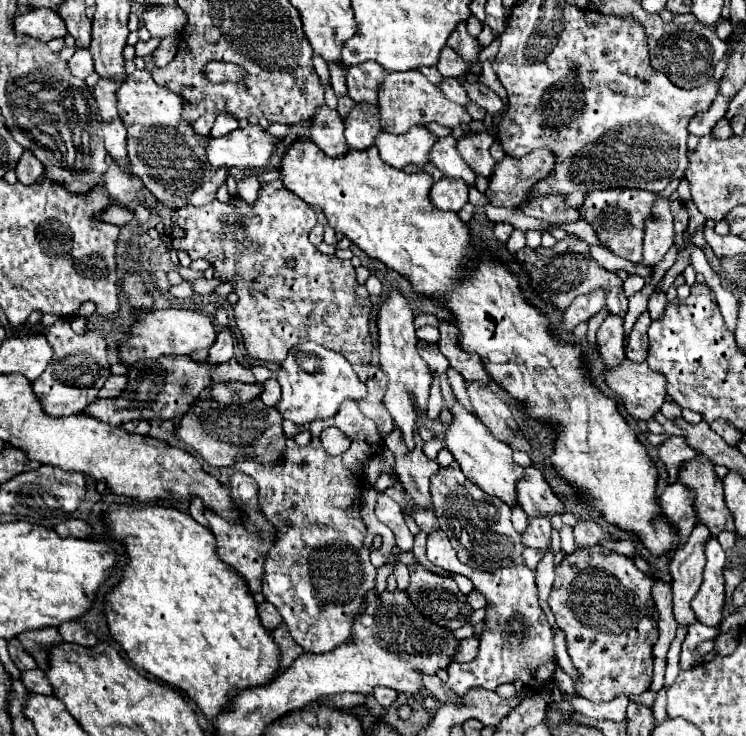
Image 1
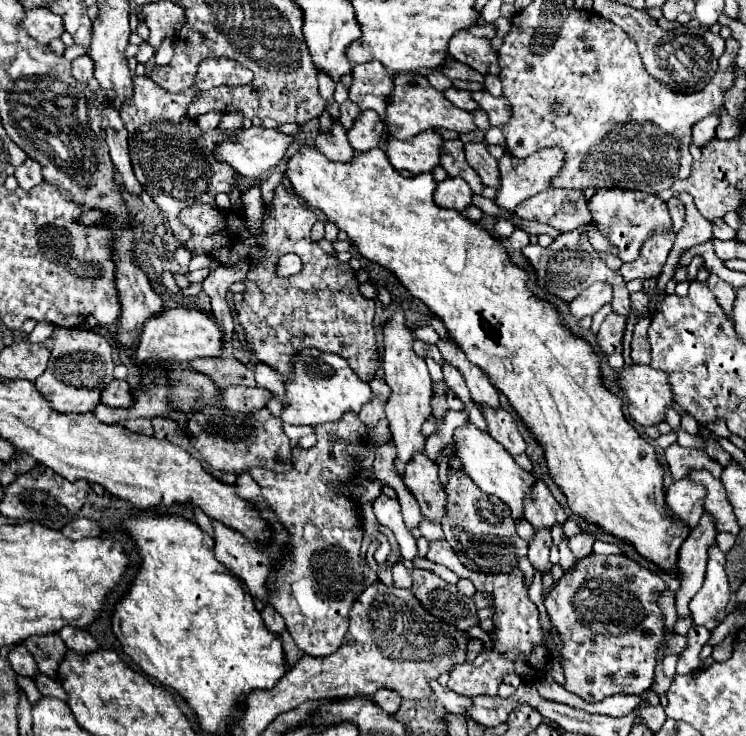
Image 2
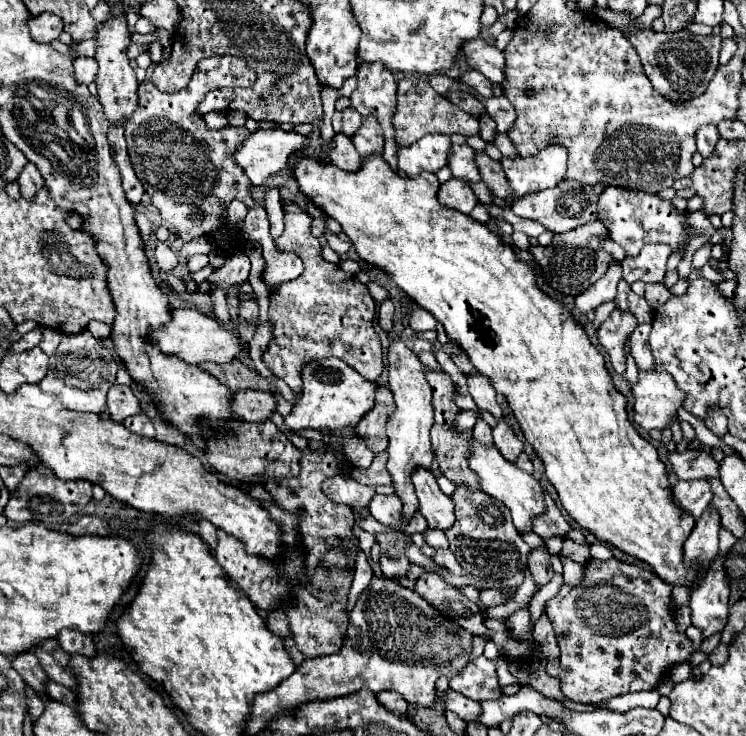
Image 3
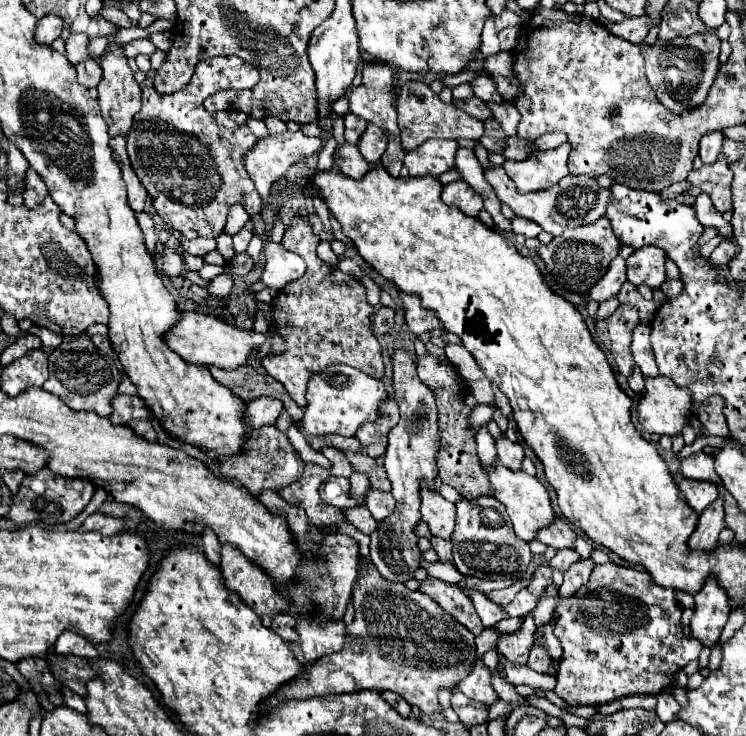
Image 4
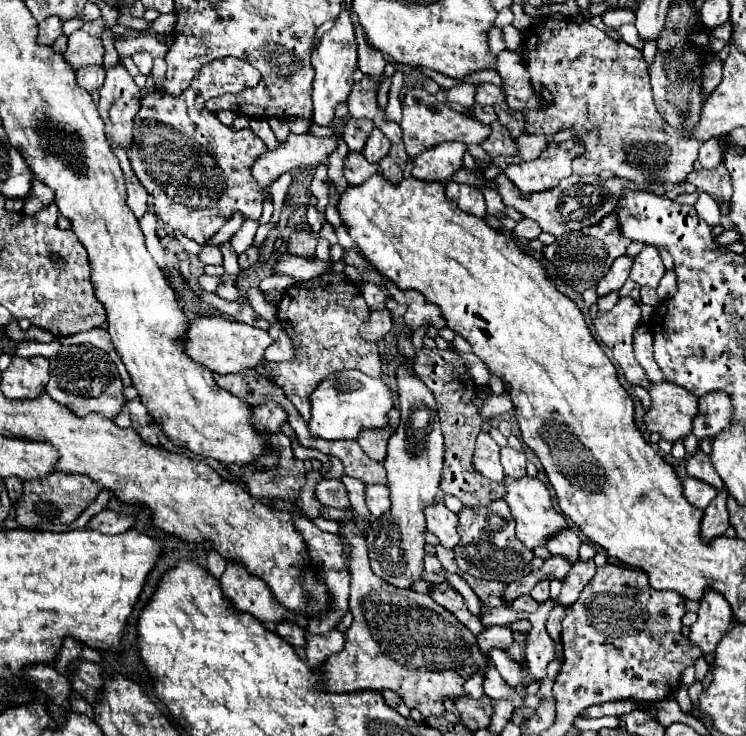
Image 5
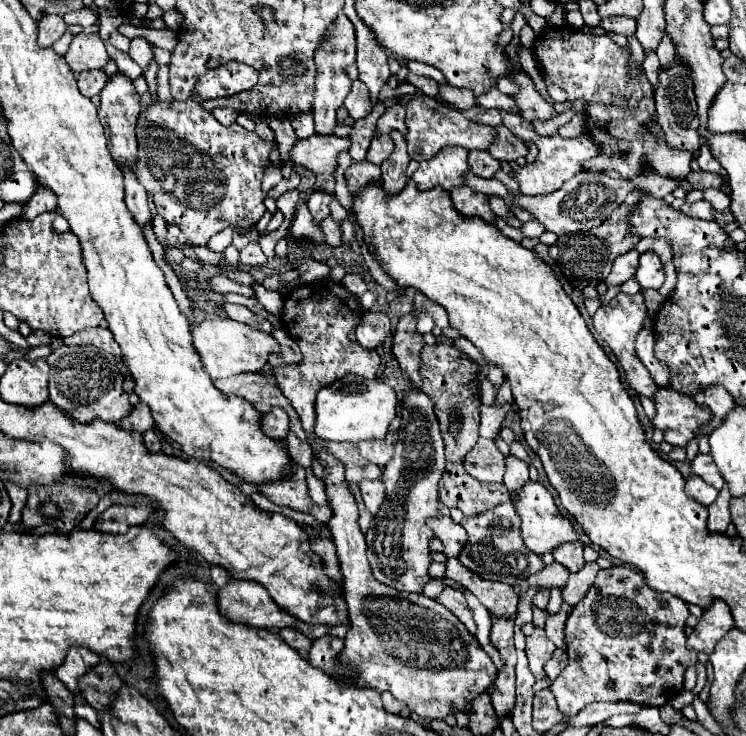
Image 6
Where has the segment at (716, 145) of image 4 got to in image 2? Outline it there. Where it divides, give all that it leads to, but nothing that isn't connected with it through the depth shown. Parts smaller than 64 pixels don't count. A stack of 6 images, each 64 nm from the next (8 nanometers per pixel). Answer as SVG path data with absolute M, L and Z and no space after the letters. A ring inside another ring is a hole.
M708 116L708 120L700 120L700 124L696 124L696 128L692 128L694 144L696 144L700 150L706 148L710 140L714 140L718 120L720 120L720 116Z

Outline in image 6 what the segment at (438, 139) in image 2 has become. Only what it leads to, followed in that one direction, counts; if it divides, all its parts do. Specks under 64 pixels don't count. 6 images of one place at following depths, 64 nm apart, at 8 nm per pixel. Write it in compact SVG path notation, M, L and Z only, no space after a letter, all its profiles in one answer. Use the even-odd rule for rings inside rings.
M446 148L444 152L440 152L440 156L434 156L428 162L422 162L420 168L414 172L412 180L416 182L418 190L432 190L432 188L442 188L442 190L454 190L460 186L466 186L464 182L464 174L468 170L468 152L464 152L464 148Z

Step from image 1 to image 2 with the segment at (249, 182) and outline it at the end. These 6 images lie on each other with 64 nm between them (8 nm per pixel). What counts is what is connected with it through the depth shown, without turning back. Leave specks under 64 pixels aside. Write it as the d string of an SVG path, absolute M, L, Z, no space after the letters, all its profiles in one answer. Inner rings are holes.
M254 186L248 192L244 192L242 202L244 202L246 220L248 220L250 228L252 228L252 232L260 232L260 224L262 224L262 218L264 218L264 208L262 208L264 202L260 198L260 188Z

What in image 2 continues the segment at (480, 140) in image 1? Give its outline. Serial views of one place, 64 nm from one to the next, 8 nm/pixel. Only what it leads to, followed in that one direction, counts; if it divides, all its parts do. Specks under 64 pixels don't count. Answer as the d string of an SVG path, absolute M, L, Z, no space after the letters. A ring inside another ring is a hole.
M466 144L466 156L470 166L474 166L478 170L478 176L482 178L482 182L486 186L492 186L494 190L500 188L500 170L498 170L498 162L488 154L486 144Z

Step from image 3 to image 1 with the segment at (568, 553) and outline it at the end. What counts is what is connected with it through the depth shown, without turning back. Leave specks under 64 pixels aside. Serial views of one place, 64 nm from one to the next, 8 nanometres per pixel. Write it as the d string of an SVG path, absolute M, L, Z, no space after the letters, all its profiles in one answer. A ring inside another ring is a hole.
M580 520L574 528L574 540L578 548L590 548L594 544L598 544L602 538L612 540L610 534L606 534L596 522L592 520Z

